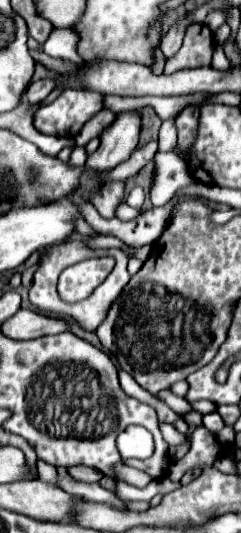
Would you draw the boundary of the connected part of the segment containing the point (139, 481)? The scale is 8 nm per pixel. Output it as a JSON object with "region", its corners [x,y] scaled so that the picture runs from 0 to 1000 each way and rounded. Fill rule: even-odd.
{"region":[[[498,871],[498,893],[481,893],[481,901],[548,908],[564,916],[598,916],[631,897],[606,886],[581,886],[564,878],[531,878],[523,871]]]}

